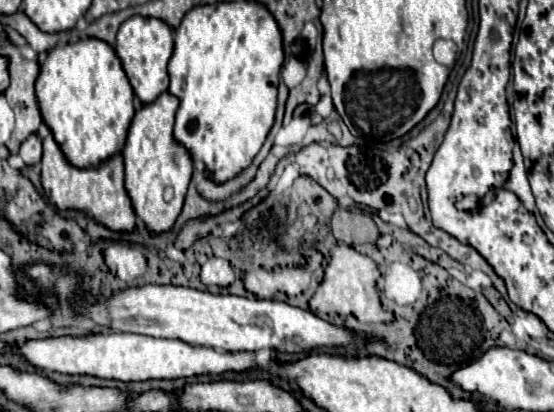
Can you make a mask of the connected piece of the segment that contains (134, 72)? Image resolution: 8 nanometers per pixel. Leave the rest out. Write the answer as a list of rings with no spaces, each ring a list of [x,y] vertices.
[[[132,16],[122,22],[116,38],[116,54],[122,60],[124,72],[136,92],[136,96],[148,104],[168,90],[168,62],[174,52],[174,30],[160,18]]]

